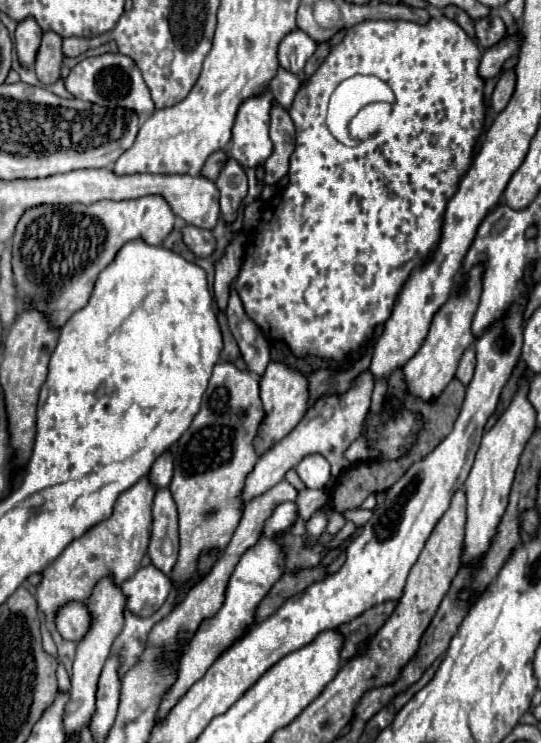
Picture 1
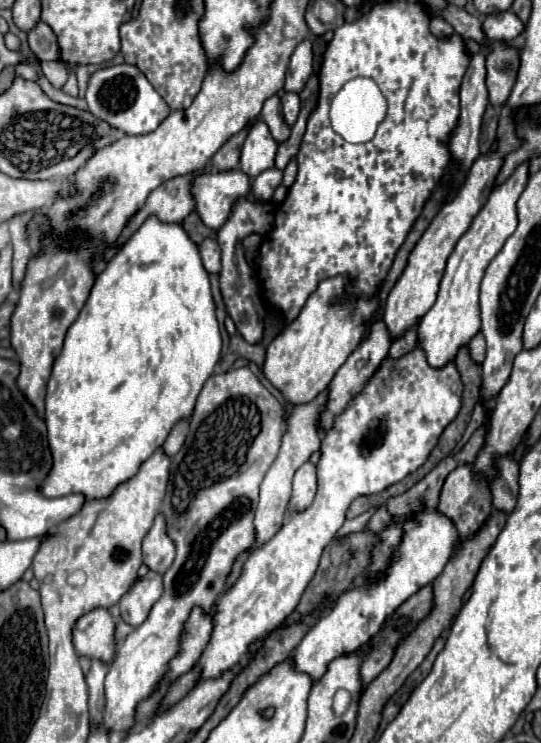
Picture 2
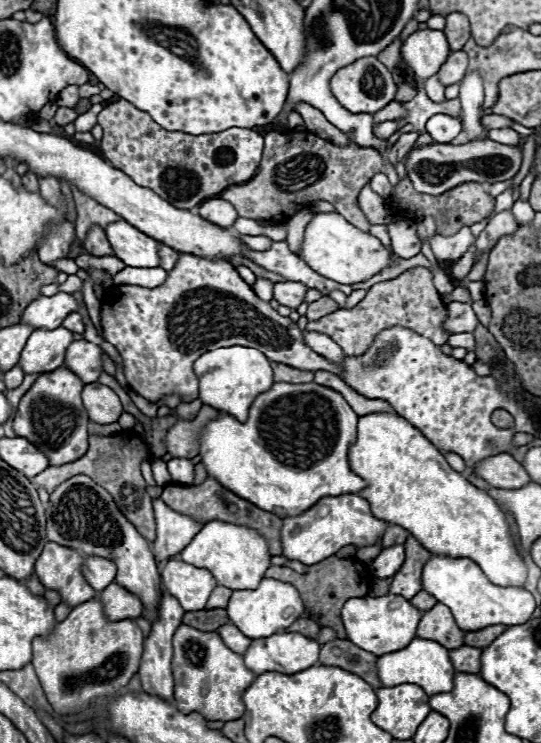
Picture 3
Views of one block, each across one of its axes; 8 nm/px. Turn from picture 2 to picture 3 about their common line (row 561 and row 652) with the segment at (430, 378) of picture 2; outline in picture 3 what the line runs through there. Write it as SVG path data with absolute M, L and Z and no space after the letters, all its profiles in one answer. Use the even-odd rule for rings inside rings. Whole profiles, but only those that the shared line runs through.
M290 632L254 640L244 654L244 662L254 674L268 670L296 674L314 666L318 654L320 644L316 640L298 632Z

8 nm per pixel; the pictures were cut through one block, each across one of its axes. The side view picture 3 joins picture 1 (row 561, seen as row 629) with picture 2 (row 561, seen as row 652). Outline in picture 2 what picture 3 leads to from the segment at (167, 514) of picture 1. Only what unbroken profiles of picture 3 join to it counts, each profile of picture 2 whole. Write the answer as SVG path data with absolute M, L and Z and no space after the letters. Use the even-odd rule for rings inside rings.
M156 516L152 528L148 530L148 534L142 540L142 554L144 554L144 564L158 572L164 574L174 560L174 544L166 534L164 528L164 516Z

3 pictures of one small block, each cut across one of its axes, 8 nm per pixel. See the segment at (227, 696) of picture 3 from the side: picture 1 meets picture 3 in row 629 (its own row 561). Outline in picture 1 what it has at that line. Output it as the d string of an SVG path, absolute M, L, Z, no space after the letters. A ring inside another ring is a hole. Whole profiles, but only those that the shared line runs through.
M218 362L214 366L214 374L210 378L208 390L202 398L200 412L194 416L188 432L182 434L176 446L174 456L174 478L170 482L172 498L178 506L178 520L180 520L180 556L174 568L172 582L182 586L196 570L196 560L202 550L212 548L226 548L228 540L232 538L238 522L240 522L240 490L244 486L246 474L258 462L258 456L252 448L252 438L256 436L256 428L262 422L264 410L260 402L258 378L252 378L250 372L236 368L232 362Z

